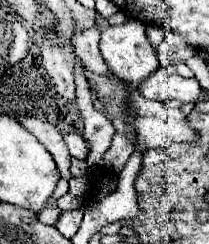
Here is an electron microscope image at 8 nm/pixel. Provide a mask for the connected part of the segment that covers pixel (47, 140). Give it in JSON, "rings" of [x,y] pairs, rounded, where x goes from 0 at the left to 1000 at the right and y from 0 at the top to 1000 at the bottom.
{"rings":[[[86,475],[86,500],[134,533],[153,541],[211,598],[220,615],[249,631],[258,664],[278,672],[278,697],[287,697],[287,721],[335,738],[335,623],[287,557],[287,541],[268,533],[268,516],[249,516],[239,500],[220,492],[191,492],[172,475]]]}

